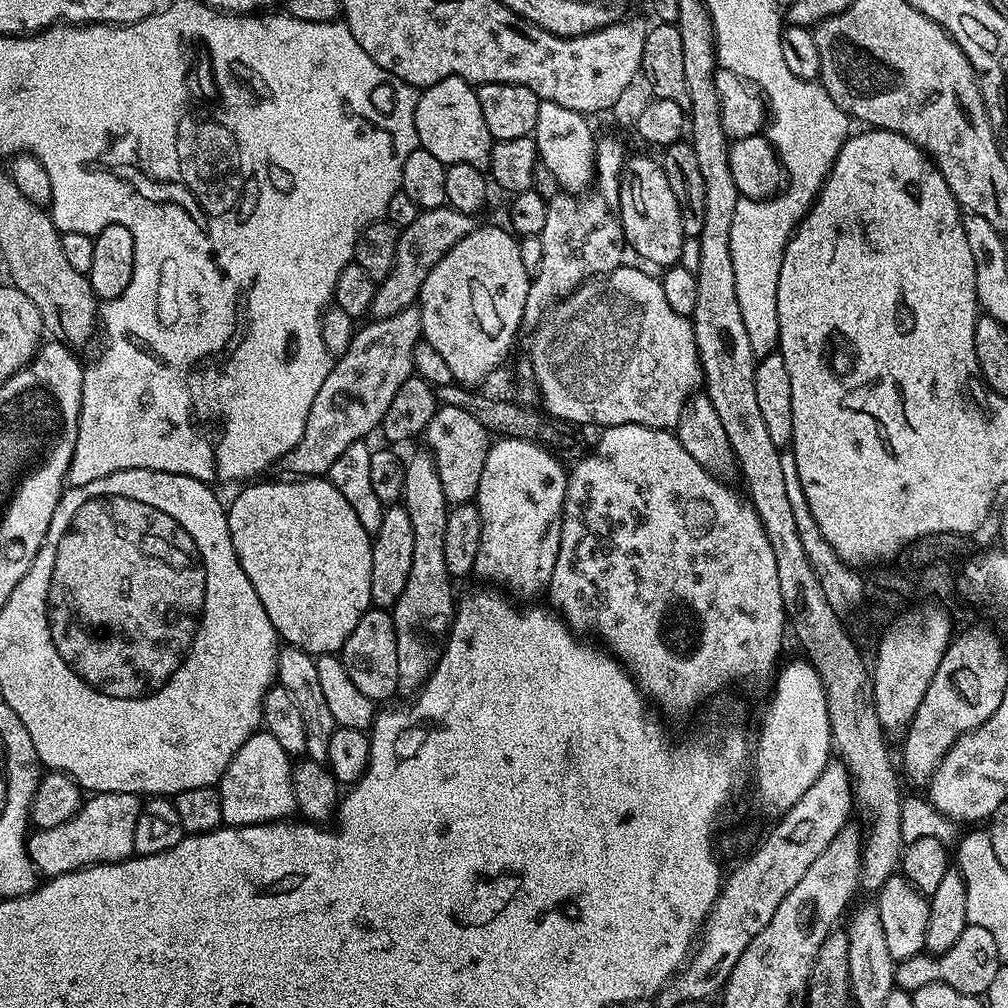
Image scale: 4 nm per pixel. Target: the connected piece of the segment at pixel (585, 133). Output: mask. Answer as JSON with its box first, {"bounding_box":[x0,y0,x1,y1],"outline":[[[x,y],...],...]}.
{"bounding_box":[534,101,597,194],"outline":[[[540,101],[538,106],[538,122],[534,139],[536,155],[539,163],[551,170],[554,178],[558,178],[561,189],[568,194],[579,194],[593,183],[596,175],[596,142],[597,133],[592,133],[588,125],[589,117],[582,112],[566,110],[566,106],[558,106],[558,102]]]}

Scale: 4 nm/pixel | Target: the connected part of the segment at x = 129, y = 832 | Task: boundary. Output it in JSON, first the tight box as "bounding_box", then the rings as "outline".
{"bounding_box":[28,792,142,878],"outline":[[[97,792],[89,795],[79,810],[58,826],[41,828],[29,835],[28,857],[41,877],[51,878],[88,868],[91,864],[113,864],[134,853],[134,829],[142,807],[135,792]]]}

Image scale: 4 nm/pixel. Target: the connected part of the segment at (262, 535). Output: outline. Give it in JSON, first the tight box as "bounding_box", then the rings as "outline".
{"bounding_box":[227,478,373,658],"outline":[[[284,478],[269,484],[252,482],[227,505],[228,529],[246,578],[254,586],[277,637],[285,645],[309,652],[314,658],[341,651],[354,626],[373,607],[370,594],[372,536],[358,522],[350,502],[327,478]]]}

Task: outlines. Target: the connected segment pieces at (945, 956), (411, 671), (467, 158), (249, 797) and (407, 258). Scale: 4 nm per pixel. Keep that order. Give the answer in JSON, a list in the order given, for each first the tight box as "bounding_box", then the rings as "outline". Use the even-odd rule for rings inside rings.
[{"bounding_box":[895,924,1002,997],"outline":[[[969,924],[962,930],[956,942],[945,952],[939,954],[921,954],[910,956],[896,964],[895,987],[905,988],[913,993],[927,984],[945,984],[954,986],[962,994],[983,997],[988,991],[990,982],[994,982],[994,974],[1002,967],[998,958],[998,949],[994,946],[994,938],[982,930],[982,926]]]},{"bounding_box":[390,450,454,697],"outline":[[[427,450],[416,452],[412,457],[407,457],[404,460],[404,470],[402,473],[404,479],[404,500],[402,506],[406,510],[406,514],[410,514],[410,523],[414,530],[414,558],[410,562],[410,578],[406,578],[406,590],[402,590],[402,594],[398,598],[398,602],[392,605],[390,611],[392,614],[392,621],[394,622],[394,630],[398,638],[398,686],[396,687],[397,693],[402,697],[411,697],[413,694],[419,692],[420,687],[428,681],[428,676],[436,668],[436,664],[440,661],[440,654],[444,651],[444,641],[448,639],[448,630],[452,627],[452,618],[454,615],[454,596],[452,600],[452,584],[454,584],[453,577],[448,574],[448,567],[446,566],[446,518],[450,511],[450,505],[446,494],[442,490],[442,478],[438,478],[438,470],[436,463],[432,457],[432,453]]]},{"bounding_box":[416,76,493,170],"outline":[[[451,76],[423,89],[416,102],[416,139],[419,147],[430,150],[443,164],[469,164],[484,170],[492,153],[493,139],[478,106],[476,88],[460,76]]]},{"bounding_box":[218,730,296,828],"outline":[[[257,730],[232,756],[220,778],[218,791],[222,802],[222,821],[237,828],[243,824],[270,824],[274,820],[287,820],[296,812],[296,799],[292,785],[292,765],[286,750],[276,741],[274,734]]]},{"bounding_box":[370,206,477,319],"outline":[[[447,206],[423,209],[414,218],[414,222],[401,231],[394,266],[390,270],[390,274],[377,283],[376,297],[370,309],[371,319],[390,318],[394,314],[398,314],[398,310],[413,307],[419,301],[422,282],[426,282],[426,274],[430,274],[430,270],[434,270],[434,266],[438,266],[438,262],[443,256],[455,244],[462,242],[462,238],[466,238],[466,234],[475,231],[477,227],[476,216],[462,214]]]}]

